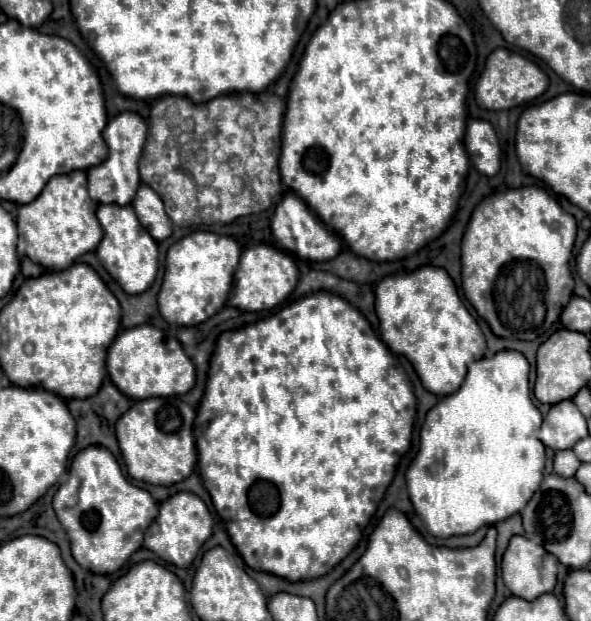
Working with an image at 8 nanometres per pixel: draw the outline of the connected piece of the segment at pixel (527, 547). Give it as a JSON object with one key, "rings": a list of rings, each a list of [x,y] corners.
{"rings":[[[513,536],[505,554],[503,554],[501,574],[503,574],[505,586],[509,588],[509,592],[513,596],[533,602],[533,598],[553,592],[553,588],[557,584],[557,558],[553,558],[553,554],[549,554],[543,546],[529,542],[525,536]]]}

